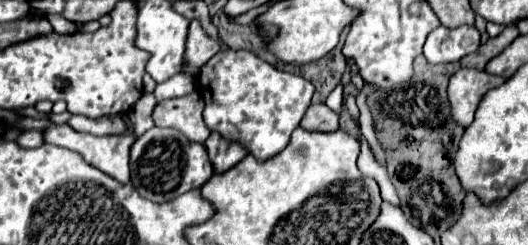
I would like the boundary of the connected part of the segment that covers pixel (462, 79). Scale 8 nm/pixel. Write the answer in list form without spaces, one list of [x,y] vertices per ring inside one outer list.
[[[458,69],[450,77],[448,99],[452,105],[454,121],[468,127],[474,119],[474,111],[488,89],[502,85],[506,79],[478,69]]]

